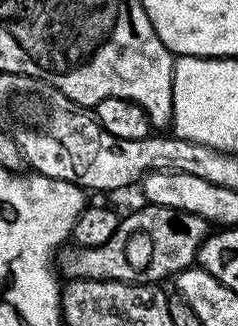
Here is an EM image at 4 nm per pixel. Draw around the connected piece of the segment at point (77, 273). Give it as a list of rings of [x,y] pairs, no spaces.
[[[146,203],[144,207],[130,216],[122,215],[115,234],[111,234],[111,242],[103,242],[103,246],[62,247],[55,261],[60,275],[69,280],[118,280],[128,284],[160,285],[165,282],[161,280],[167,279],[168,276],[169,279],[175,278],[183,270],[194,267],[197,251],[211,232],[209,221],[199,218],[199,214],[187,214],[187,210],[175,210],[171,206]]]

